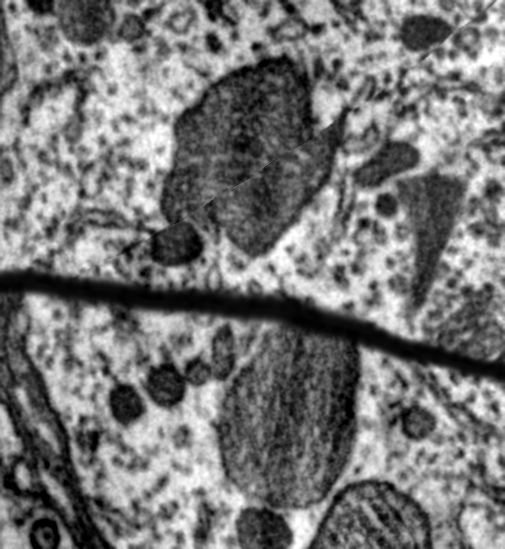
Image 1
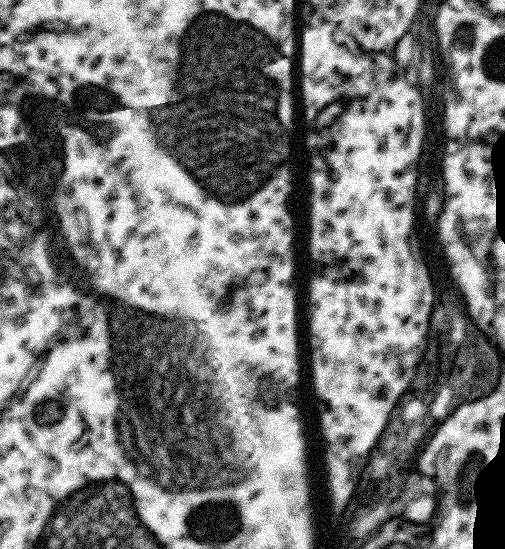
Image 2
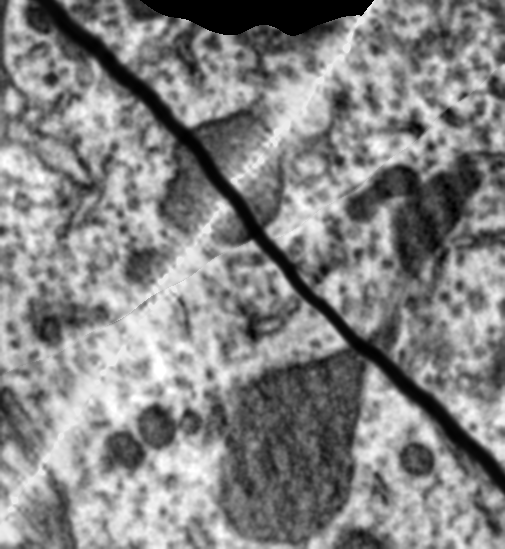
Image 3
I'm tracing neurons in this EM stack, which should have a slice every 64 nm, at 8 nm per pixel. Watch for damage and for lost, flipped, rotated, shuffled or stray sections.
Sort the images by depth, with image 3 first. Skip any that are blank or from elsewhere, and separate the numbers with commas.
3, 2, 1

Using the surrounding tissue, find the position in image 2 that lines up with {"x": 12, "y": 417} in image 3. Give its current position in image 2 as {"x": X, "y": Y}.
{"x": 409, "y": 373}

